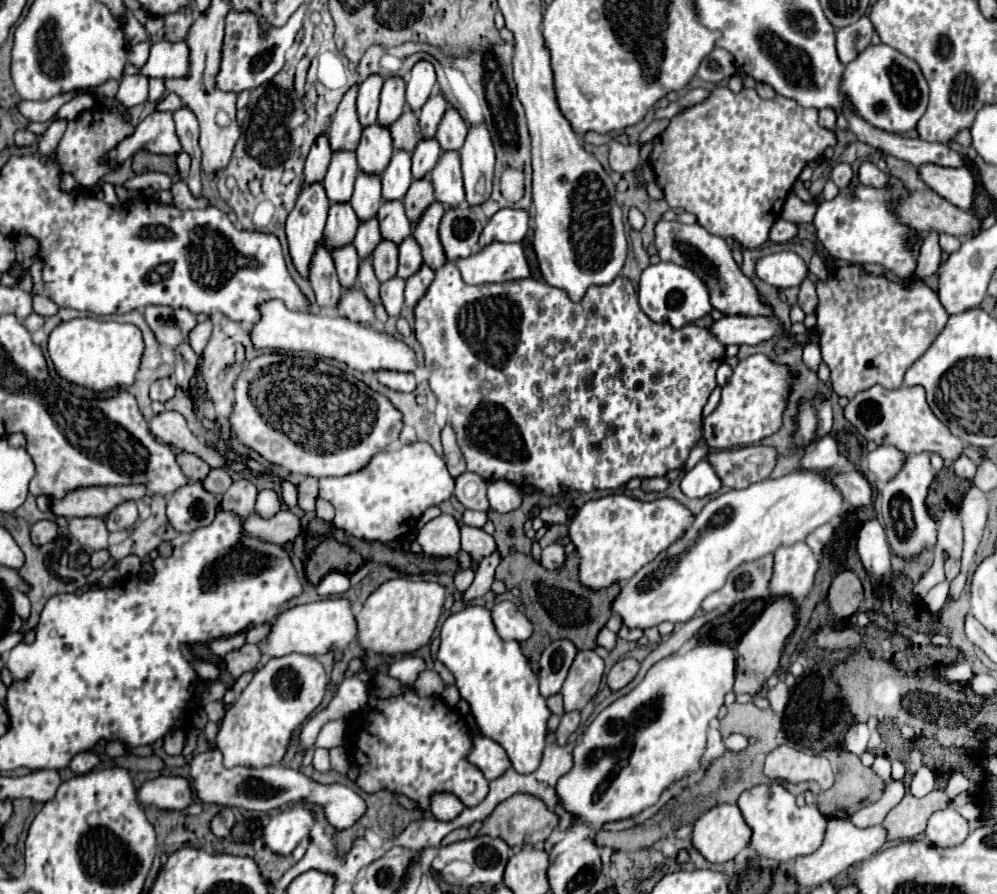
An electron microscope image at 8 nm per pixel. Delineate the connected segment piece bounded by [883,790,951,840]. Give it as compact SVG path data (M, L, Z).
M933 790L923 798L917 798L912 794L906 794L906 804L895 806L883 826L887 830L887 840L911 840L917 838L921 832L925 832L927 820L935 810L947 808L951 798L945 790Z

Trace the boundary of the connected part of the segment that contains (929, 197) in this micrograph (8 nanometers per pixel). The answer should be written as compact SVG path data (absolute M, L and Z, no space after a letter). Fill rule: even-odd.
M885 154L885 162L887 162L887 170L897 176L899 180L903 180L909 188L909 198L905 198L897 212L899 212L899 220L903 224L911 224L913 228L917 228L919 232L929 232L929 230L935 230L939 234L951 234L951 236L957 236L957 238L971 238L971 236L977 236L981 232L981 220L973 214L973 212L965 212L965 210L959 210L957 206L949 204L945 198L941 198L939 194L935 194L925 182L919 180L919 174L917 174L917 166L911 166L909 162L905 160L899 160L895 156L889 156Z

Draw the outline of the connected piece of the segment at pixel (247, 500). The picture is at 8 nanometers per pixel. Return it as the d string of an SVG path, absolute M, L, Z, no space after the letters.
M235 480L231 484L231 488L223 494L221 508L223 510L231 510L231 512L239 514L241 518L247 518L249 514L253 514L255 498L257 498L257 488L255 488L253 482Z

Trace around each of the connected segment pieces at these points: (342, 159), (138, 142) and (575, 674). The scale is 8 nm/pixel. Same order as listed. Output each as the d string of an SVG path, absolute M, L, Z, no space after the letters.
M335 152L329 164L329 170L323 180L323 188L327 194L329 204L349 202L353 194L353 182L359 172L355 152Z
M153 112L147 116L135 128L135 134L125 138L115 150L109 152L109 158L123 162L139 150L149 150L153 154L179 154L182 151L179 138L173 132L171 112Z
M583 650L577 654L569 676L561 688L565 700L565 712L583 710L583 706L597 694L601 678L605 672L605 664L601 656L593 650Z

